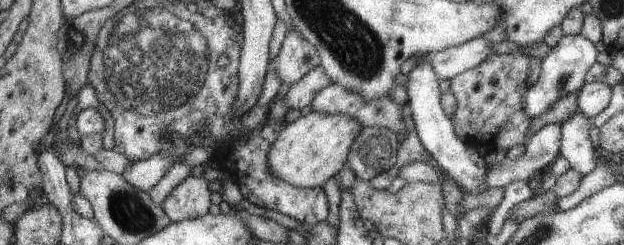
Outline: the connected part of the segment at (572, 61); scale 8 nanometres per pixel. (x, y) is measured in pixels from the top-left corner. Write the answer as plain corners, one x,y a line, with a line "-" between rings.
562,35
558,43
550,48
541,59
542,69
539,71
539,79
525,94
524,111
532,120
540,113
544,113
552,103
556,103
560,97
574,93
583,85
584,74
596,61
597,51
590,40
582,35

